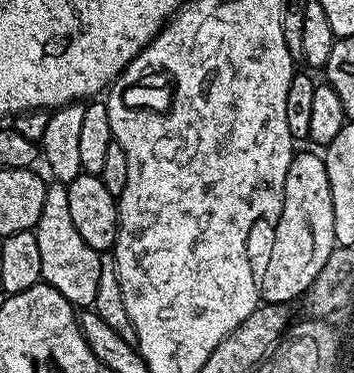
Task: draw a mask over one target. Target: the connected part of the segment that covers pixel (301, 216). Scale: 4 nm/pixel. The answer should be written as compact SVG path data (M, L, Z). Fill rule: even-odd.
M295 153L292 164L288 168L288 176L284 180L284 200L281 210L277 211L278 227L274 230L274 243L270 246L270 259L266 267L260 270L260 294L266 302L290 304L293 298L301 299L324 264L329 254L335 249L334 217L332 216L332 188L328 184L326 160L321 153Z

